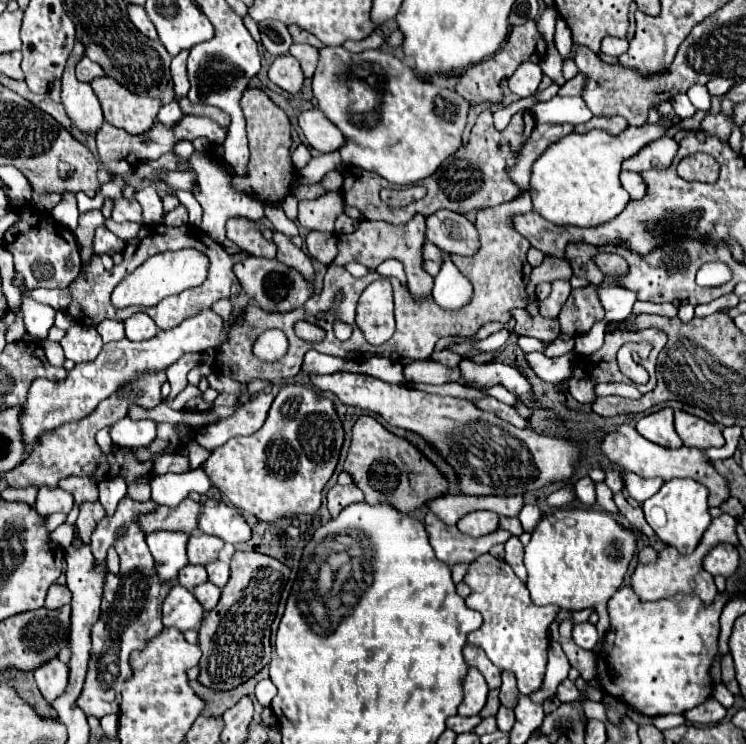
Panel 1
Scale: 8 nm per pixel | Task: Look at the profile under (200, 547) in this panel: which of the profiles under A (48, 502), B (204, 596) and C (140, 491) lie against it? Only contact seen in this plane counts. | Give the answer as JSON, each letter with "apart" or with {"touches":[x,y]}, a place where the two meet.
{"A":"apart","B":"apart","C":"apart"}

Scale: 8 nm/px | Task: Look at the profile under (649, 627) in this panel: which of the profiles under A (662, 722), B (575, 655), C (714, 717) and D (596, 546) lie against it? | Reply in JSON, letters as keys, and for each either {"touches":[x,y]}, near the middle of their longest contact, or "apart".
{"A":{"touches":[667,714]},"B":{"touches":[595,665]},"C":{"touches":[697,705]},"D":{"touches":[607,612]}}

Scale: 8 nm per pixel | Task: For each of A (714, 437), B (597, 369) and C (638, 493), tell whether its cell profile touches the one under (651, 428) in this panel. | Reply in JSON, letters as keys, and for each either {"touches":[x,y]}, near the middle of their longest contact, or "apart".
{"A":{"touches":[675,429]},"B":"apart","C":"apart"}

